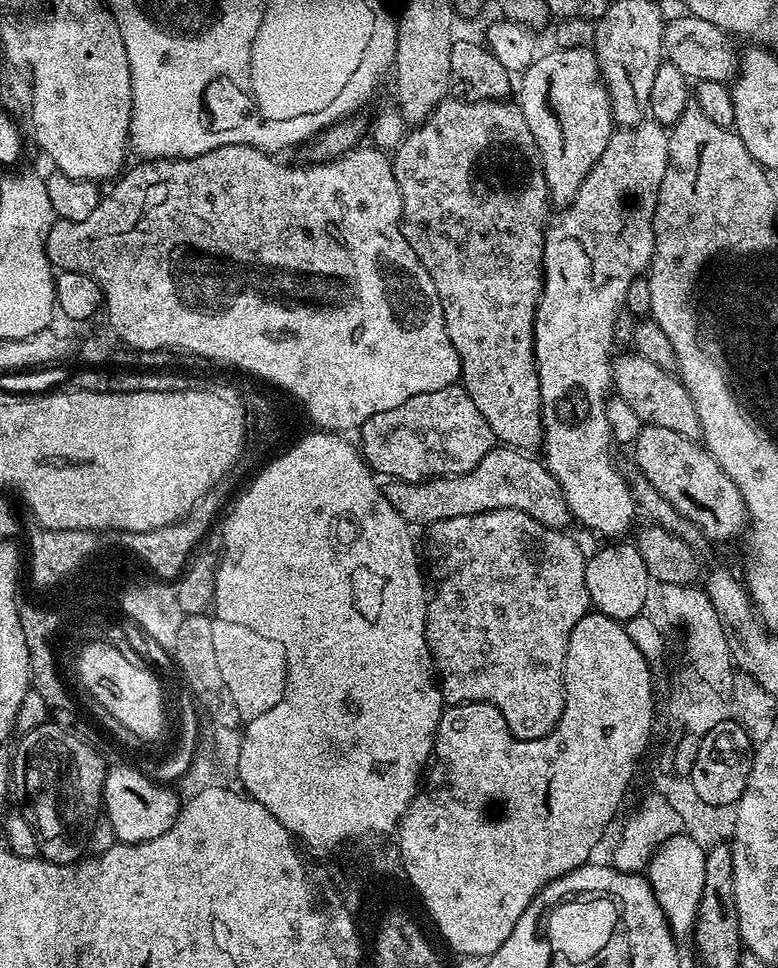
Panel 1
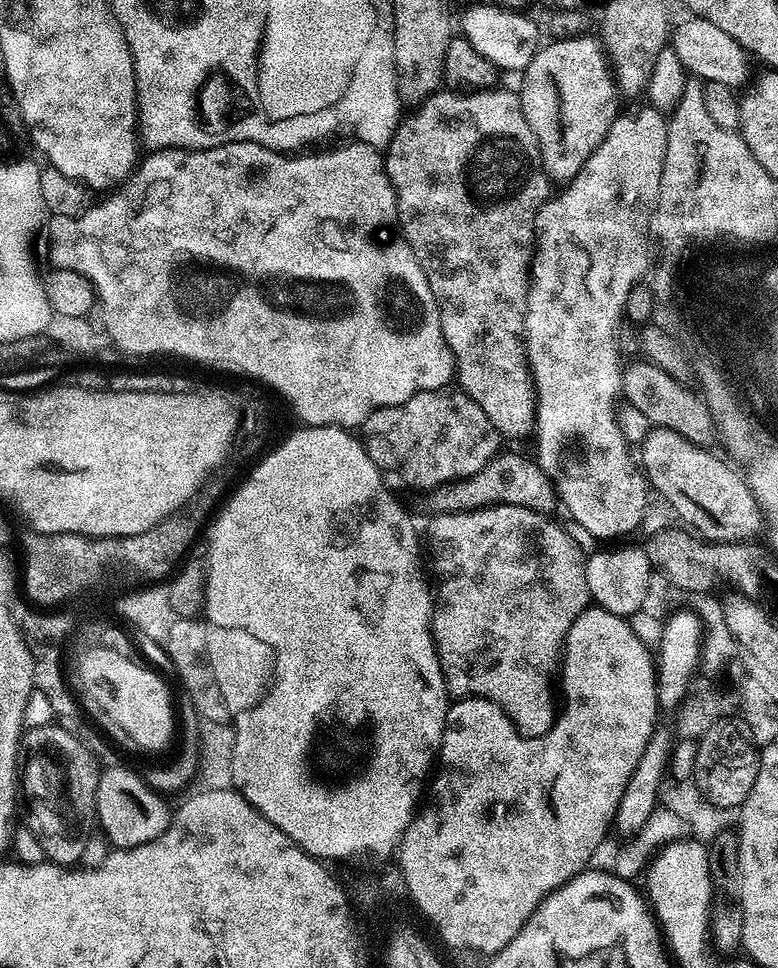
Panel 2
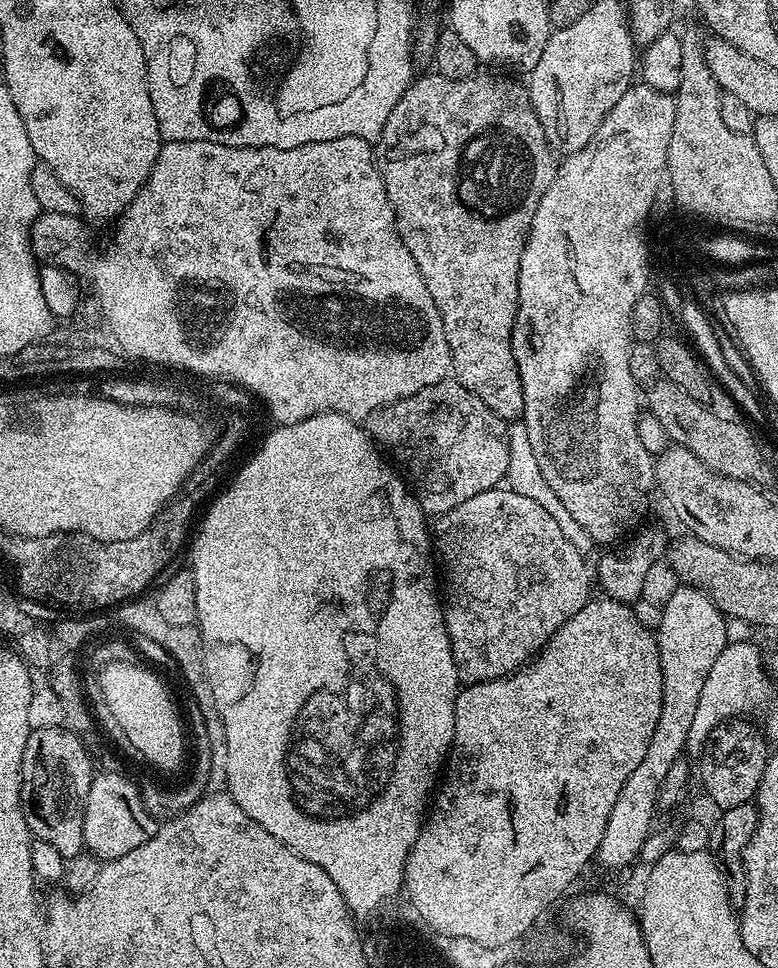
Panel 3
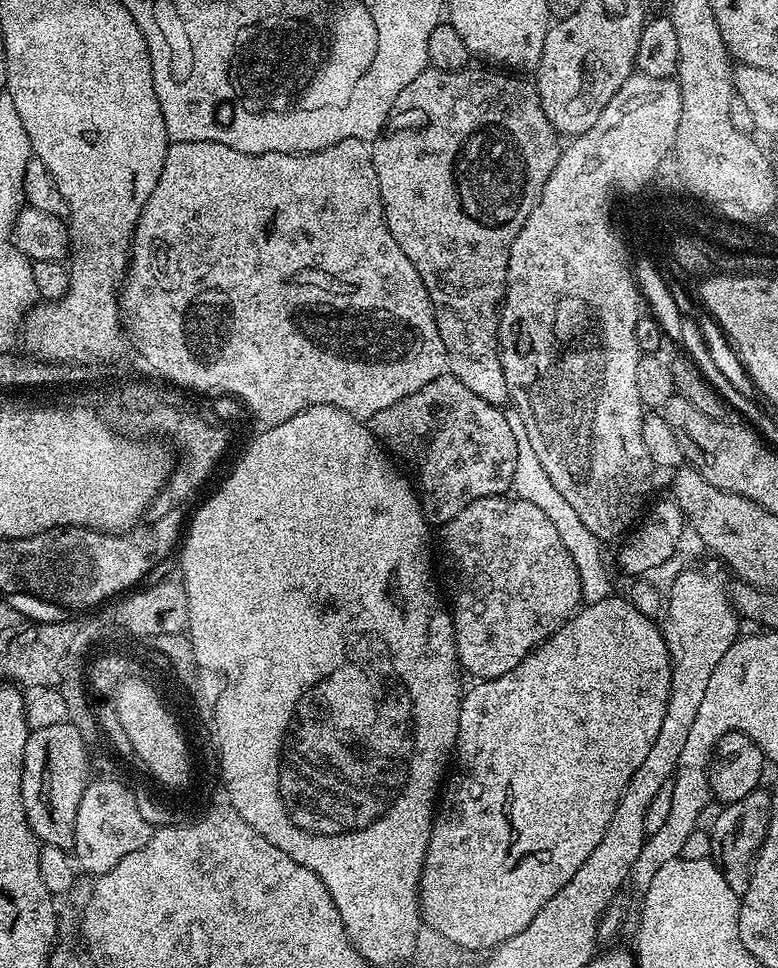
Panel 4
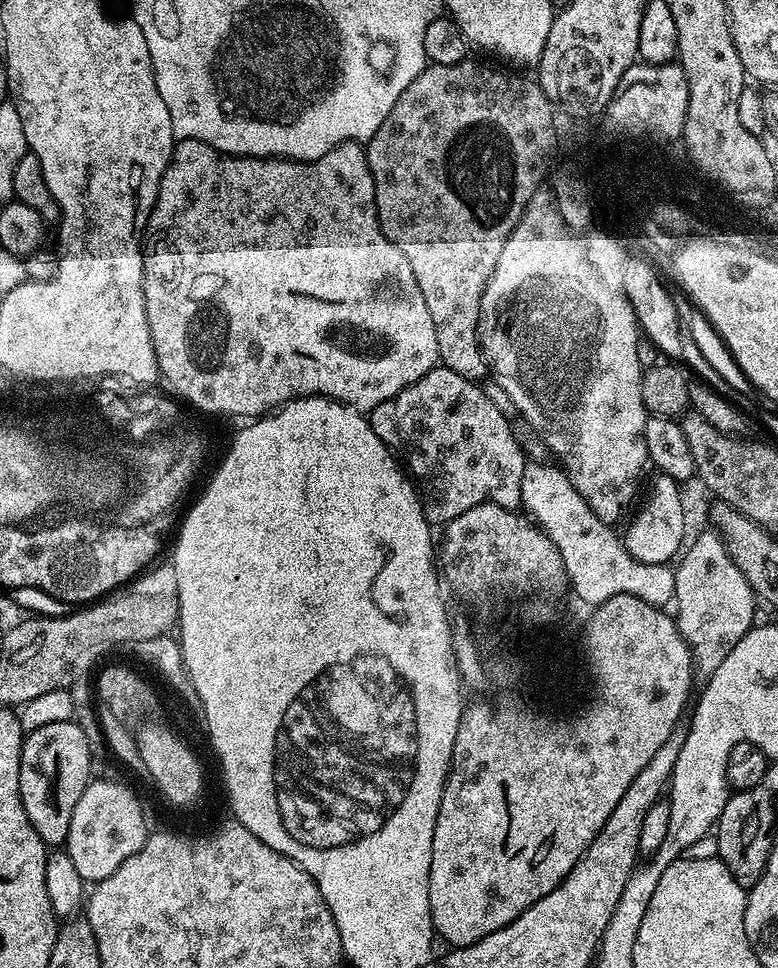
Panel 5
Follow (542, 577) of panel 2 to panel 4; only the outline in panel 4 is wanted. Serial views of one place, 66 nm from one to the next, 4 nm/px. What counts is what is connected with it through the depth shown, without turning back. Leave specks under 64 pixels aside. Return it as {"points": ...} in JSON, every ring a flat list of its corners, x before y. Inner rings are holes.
{"points":[[508,494,478,498,478,502,470,502,462,514,446,522,439,532,444,572,448,575,446,596,456,631,456,658,461,669,467,675,469,672,476,676,472,678,477,681,506,676,581,607,578,566,574,566,570,550,566,550,562,538,558,538,554,522,550,522,534,502]]}

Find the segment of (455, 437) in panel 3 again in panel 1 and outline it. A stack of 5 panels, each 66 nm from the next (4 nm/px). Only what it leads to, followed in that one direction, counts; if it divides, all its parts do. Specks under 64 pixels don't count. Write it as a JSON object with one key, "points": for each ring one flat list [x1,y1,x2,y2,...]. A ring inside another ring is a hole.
{"points":[[463,386,414,394,414,398,406,398,402,406,394,406,394,410,382,410,382,414,374,414,374,418,366,418,366,422,358,429,358,436,359,451,373,473,412,483,431,480,434,476,457,476,474,470,474,466,478,466,478,462,482,462,482,458,486,458,486,454,497,443,496,436,490,430,490,422,482,418,482,410,474,406,470,394]]}

